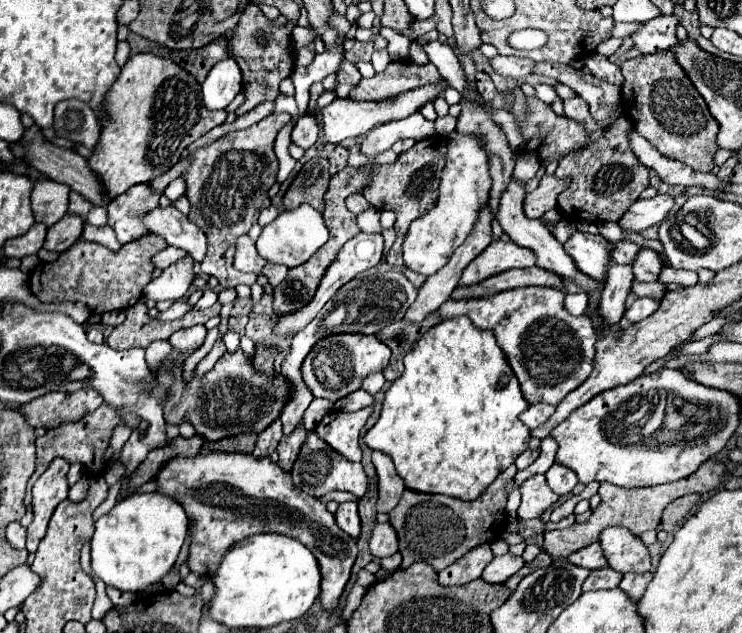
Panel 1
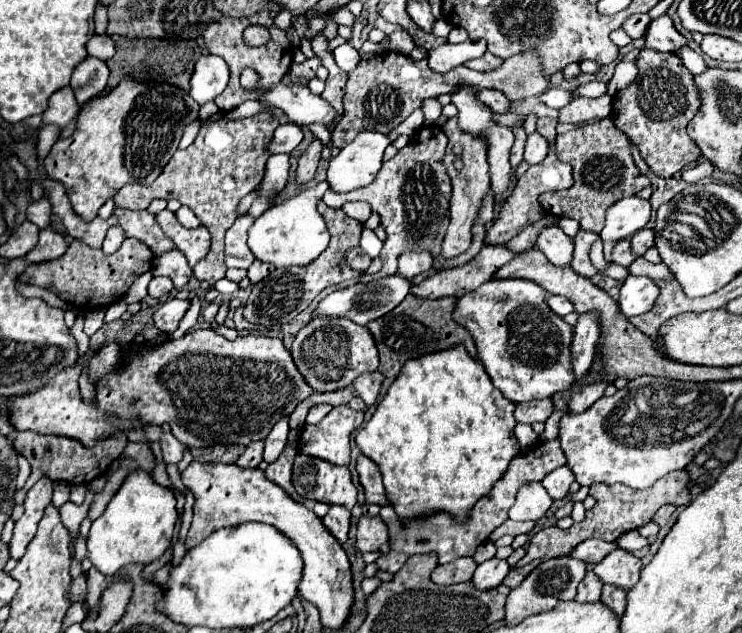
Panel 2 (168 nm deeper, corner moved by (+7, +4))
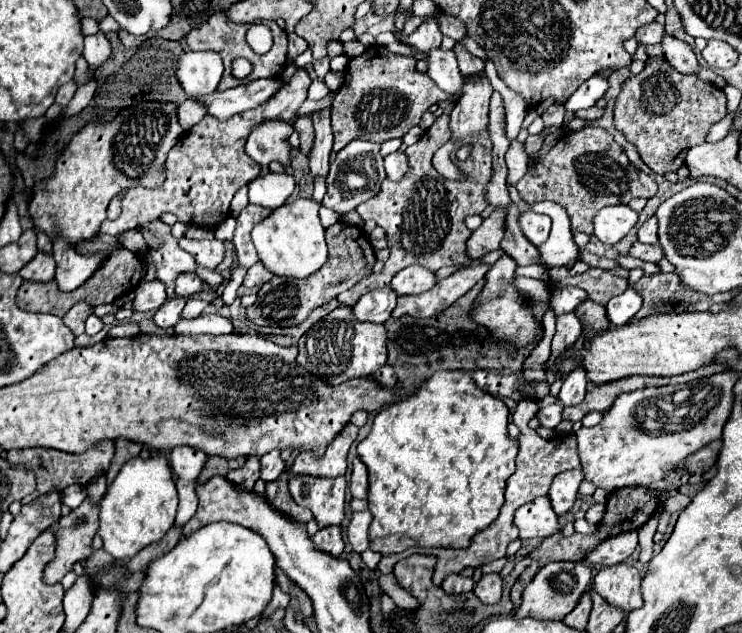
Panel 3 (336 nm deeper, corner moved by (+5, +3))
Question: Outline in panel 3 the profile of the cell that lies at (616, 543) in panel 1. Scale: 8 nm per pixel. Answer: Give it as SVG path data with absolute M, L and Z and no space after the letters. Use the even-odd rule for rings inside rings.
M617 563L613 567L605 567L601 569L595 579L593 579L593 589L613 607L629 613L629 611L635 611L643 605L643 599L641 599L641 577L639 577L639 571L633 567L633 565L627 565L627 563Z

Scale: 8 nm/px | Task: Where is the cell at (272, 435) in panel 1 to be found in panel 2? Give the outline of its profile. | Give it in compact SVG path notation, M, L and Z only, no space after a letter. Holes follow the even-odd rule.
M255 440L253 444L249 444L247 450L239 456L237 466L241 466L241 468L255 468L261 462L261 458L263 458L263 444L265 444L263 440Z

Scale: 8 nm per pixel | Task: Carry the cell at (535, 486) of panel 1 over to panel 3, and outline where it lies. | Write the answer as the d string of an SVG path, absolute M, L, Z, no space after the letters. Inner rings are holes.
M537 497L519 507L515 511L515 527L519 529L519 539L545 539L561 531L547 497Z

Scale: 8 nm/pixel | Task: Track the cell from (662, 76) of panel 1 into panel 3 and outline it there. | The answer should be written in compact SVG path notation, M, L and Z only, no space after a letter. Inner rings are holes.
M651 57L639 75L629 77L615 101L615 129L637 147L641 161L655 173L677 171L691 147L705 143L709 127L725 115L725 93L695 75L681 75L667 59Z

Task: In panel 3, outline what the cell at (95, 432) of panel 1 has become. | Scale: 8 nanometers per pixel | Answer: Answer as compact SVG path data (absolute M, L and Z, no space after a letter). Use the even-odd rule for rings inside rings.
M104 439L85 453L63 453L63 451L55 451L55 449L13 449L7 453L5 459L13 465L23 465L23 467L31 469L37 477L35 491L31 495L23 497L23 501L21 501L23 505L27 505L45 493L51 493L51 491L61 493L69 485L87 485L93 477L105 475L110 467L111 459L113 459L113 449L115 449L114 441Z

